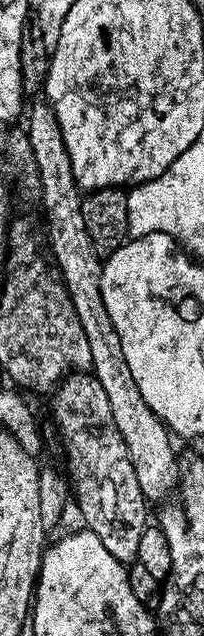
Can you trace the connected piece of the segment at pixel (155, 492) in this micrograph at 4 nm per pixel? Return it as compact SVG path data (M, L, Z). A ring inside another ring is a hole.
M41 103L31 108L29 105L24 131L30 139L34 164L38 167L37 189L42 192L42 208L46 211L48 252L60 269L60 279L76 310L76 318L80 318L80 326L84 326L84 335L92 349L92 375L98 379L100 386L104 386L104 394L108 394L112 418L116 418L116 426L124 438L124 446L128 446L128 454L136 470L136 482L140 482L140 490L147 501L162 500L180 484L180 468L178 472L178 460L174 457L175 441L170 429L148 406L148 402L144 402L144 394L140 394L140 386L136 386L136 378L132 378L132 370L128 370L124 346L120 346L120 334L116 334L108 306L104 306L104 294L100 290L104 260L96 254L96 246L92 246L92 238L88 238L88 226L84 226L83 193L72 174L72 158L68 158L68 146L64 146L54 109L49 103Z

